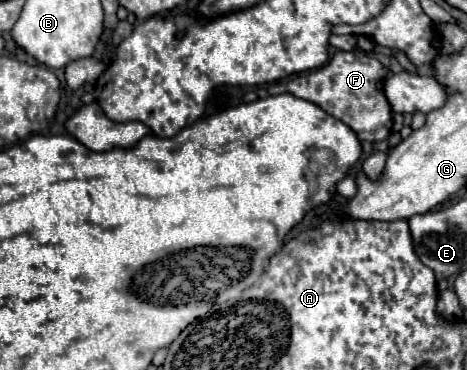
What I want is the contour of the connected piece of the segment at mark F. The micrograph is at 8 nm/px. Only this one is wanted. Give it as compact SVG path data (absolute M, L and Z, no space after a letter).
M349 50L349 52L337 52L331 60L331 70L329 68L317 68L307 74L299 74L291 80L275 82L269 86L269 94L293 94L297 98L309 100L323 110L331 110L331 116L339 118L345 122L357 136L359 140L369 140L369 142L379 142L385 140L391 134L391 106L383 92L379 90L379 82L385 78L385 70L379 60L369 58L361 50Z

